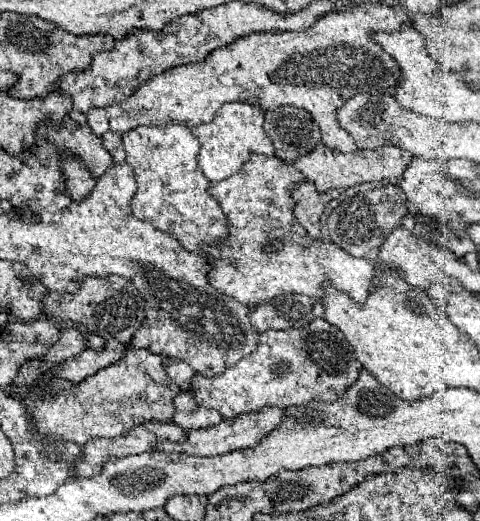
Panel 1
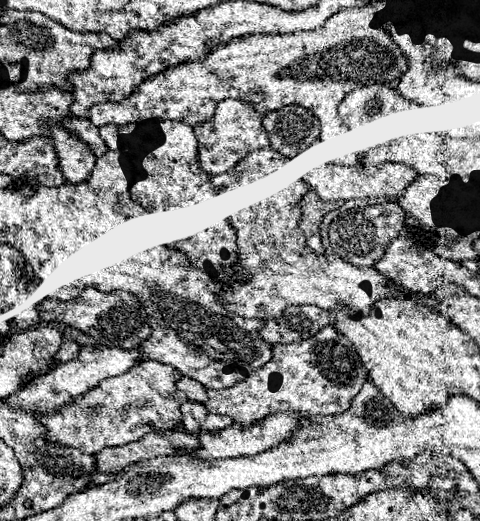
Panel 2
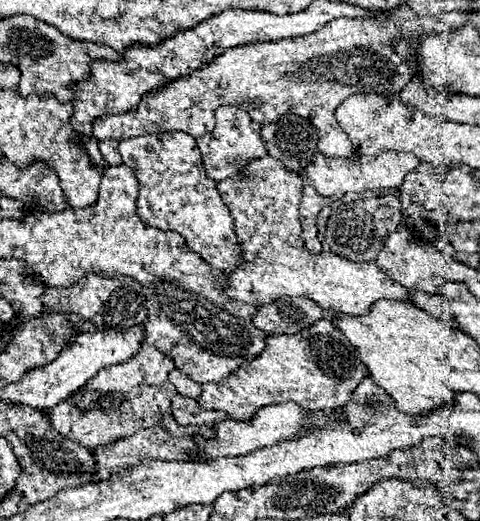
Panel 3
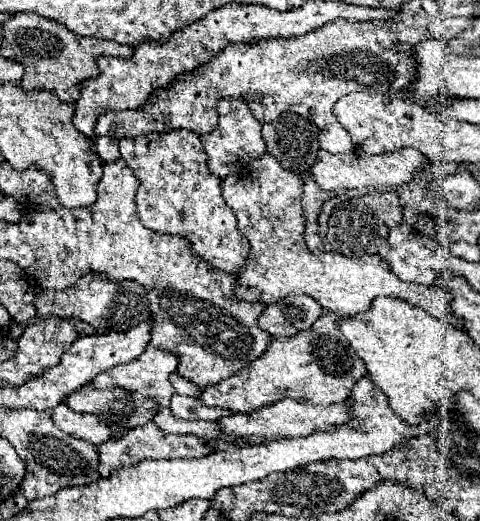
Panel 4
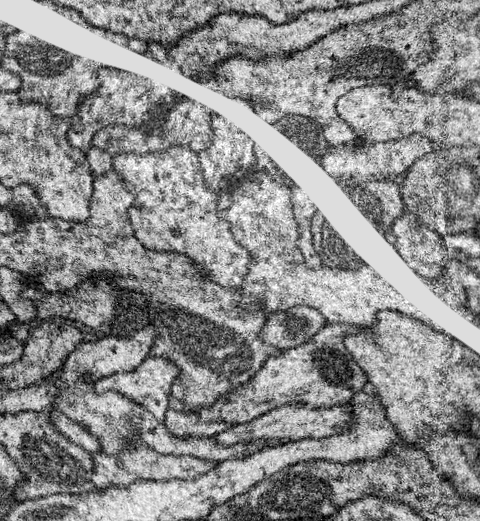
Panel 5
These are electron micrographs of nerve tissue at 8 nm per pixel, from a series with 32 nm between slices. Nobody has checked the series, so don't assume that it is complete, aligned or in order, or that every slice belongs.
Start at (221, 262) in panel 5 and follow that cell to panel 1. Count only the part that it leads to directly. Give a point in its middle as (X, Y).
(172, 194)

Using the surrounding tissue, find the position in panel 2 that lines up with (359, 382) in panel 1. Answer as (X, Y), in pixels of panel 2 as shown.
(363, 391)

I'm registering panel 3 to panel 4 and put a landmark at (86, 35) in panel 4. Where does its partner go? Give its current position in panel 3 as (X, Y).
(81, 39)

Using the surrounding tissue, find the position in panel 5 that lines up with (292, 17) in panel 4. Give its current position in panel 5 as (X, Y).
(292, 30)

